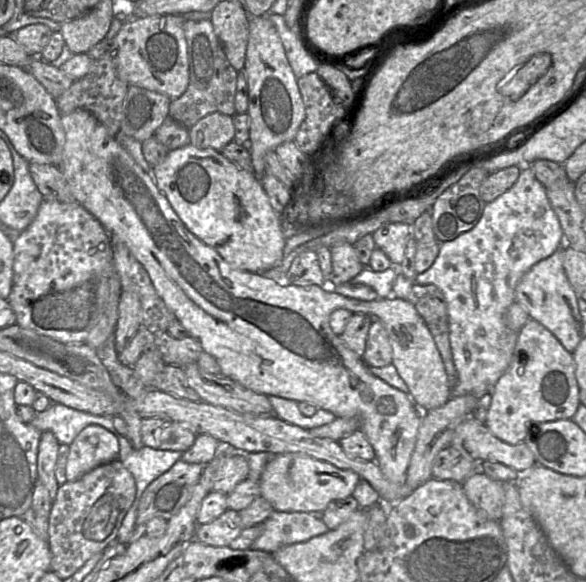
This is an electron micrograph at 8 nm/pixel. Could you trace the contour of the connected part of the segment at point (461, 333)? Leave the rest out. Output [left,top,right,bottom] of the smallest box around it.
[415,166,564,399]

